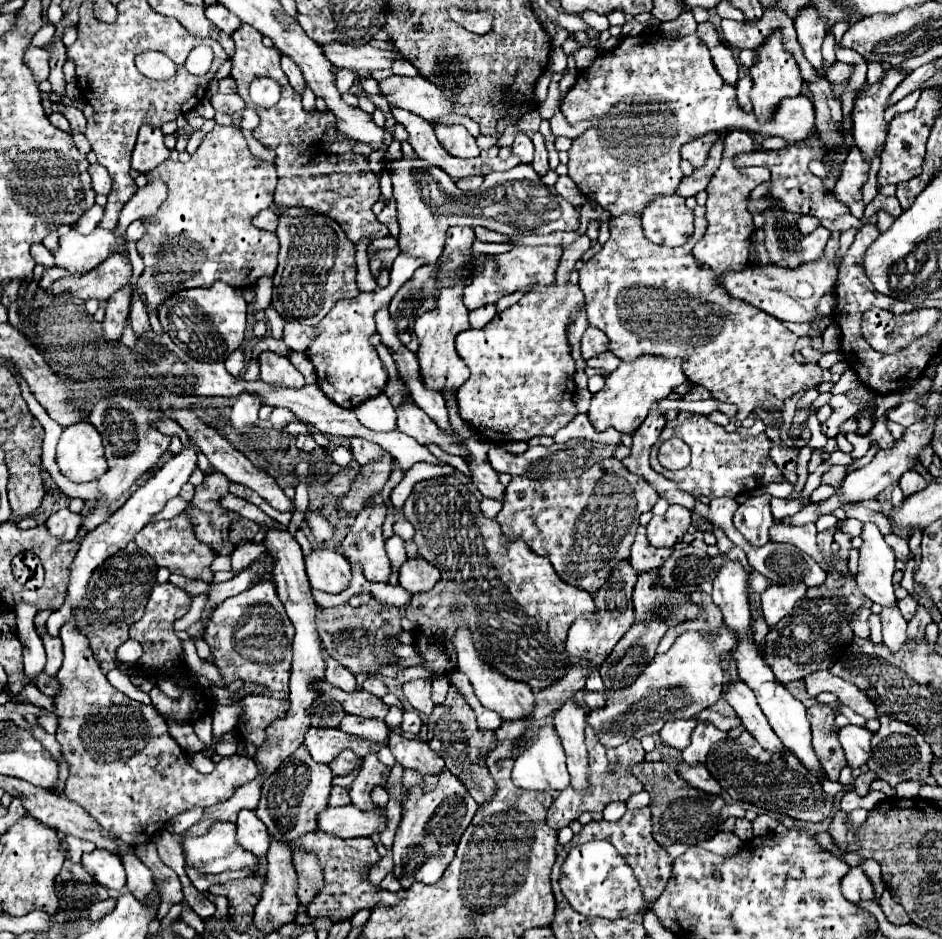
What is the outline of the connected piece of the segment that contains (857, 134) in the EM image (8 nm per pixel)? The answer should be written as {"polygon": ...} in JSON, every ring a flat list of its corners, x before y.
{"polygon":[[890,66,884,70,884,78,876,84,868,84,866,90,854,102,854,140,864,156,872,160,874,152,880,150,886,142,886,122,884,122,884,106,894,92,894,88,908,76,900,66]]}

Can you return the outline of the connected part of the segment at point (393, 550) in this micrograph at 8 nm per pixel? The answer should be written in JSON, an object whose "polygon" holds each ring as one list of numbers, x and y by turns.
{"polygon":[[394,534,385,543,385,548,392,566,392,574,388,583,392,586,399,584,398,572,400,566,407,560,404,542,404,539]]}

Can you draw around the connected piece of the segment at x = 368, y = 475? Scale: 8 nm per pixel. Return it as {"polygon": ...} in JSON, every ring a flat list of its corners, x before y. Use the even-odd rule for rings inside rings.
{"polygon":[[382,452,382,458,378,462,374,462,372,466,364,466,362,476,350,486,348,496,340,498,346,512,360,512,366,506,366,502,370,500,370,496,384,488,384,484,388,480,388,470,390,470,388,458,390,458,390,454]]}

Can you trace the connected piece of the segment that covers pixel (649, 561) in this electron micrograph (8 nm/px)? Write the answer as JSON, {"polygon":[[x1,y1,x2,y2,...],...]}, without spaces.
{"polygon":[[638,526,636,540,632,544,632,556,630,556,630,566,636,570,636,574,660,568,668,558,668,554,672,554,672,548,650,546,646,540,646,528]]}

